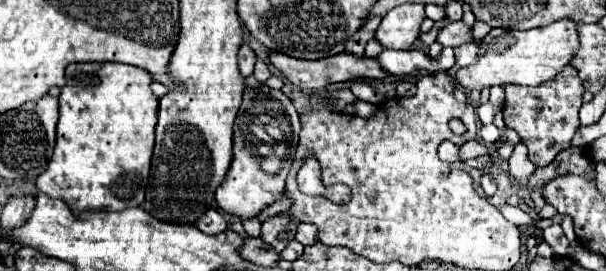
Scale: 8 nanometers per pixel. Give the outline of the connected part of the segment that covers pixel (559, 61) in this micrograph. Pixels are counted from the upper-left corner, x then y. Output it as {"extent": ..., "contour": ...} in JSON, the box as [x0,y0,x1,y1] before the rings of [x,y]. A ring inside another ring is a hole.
{"extent":[455,20,577,90],"contour":[[[559,20],[543,28],[531,28],[525,32],[519,30],[503,30],[491,28],[491,32],[479,42],[479,56],[471,68],[461,68],[455,74],[455,82],[463,90],[483,90],[491,86],[505,84],[521,84],[521,86],[539,86],[551,80],[557,72],[561,72],[575,50],[577,44],[575,22]]]}

